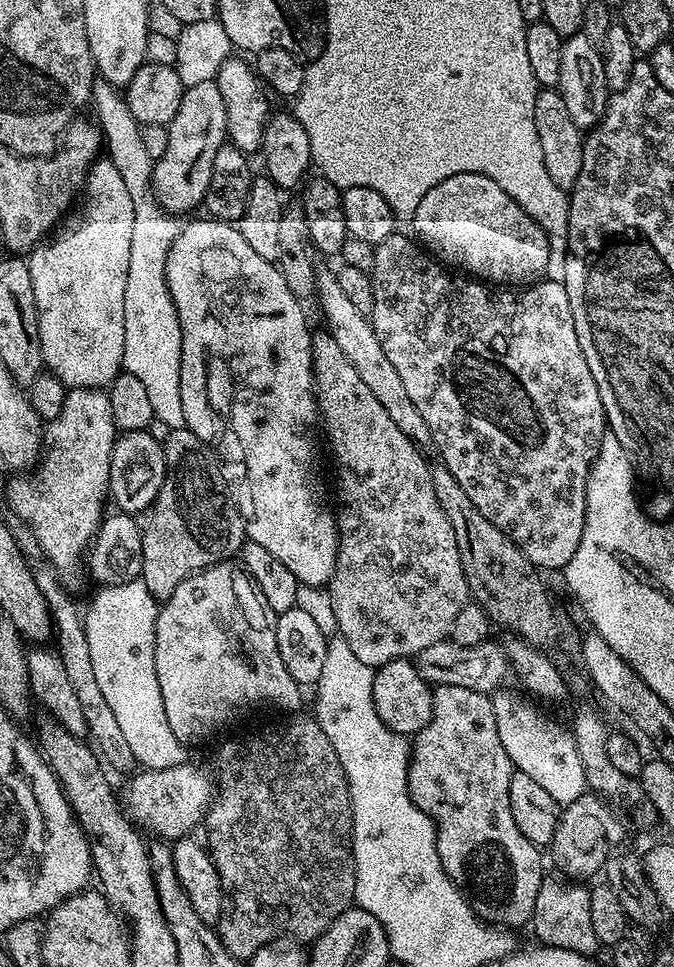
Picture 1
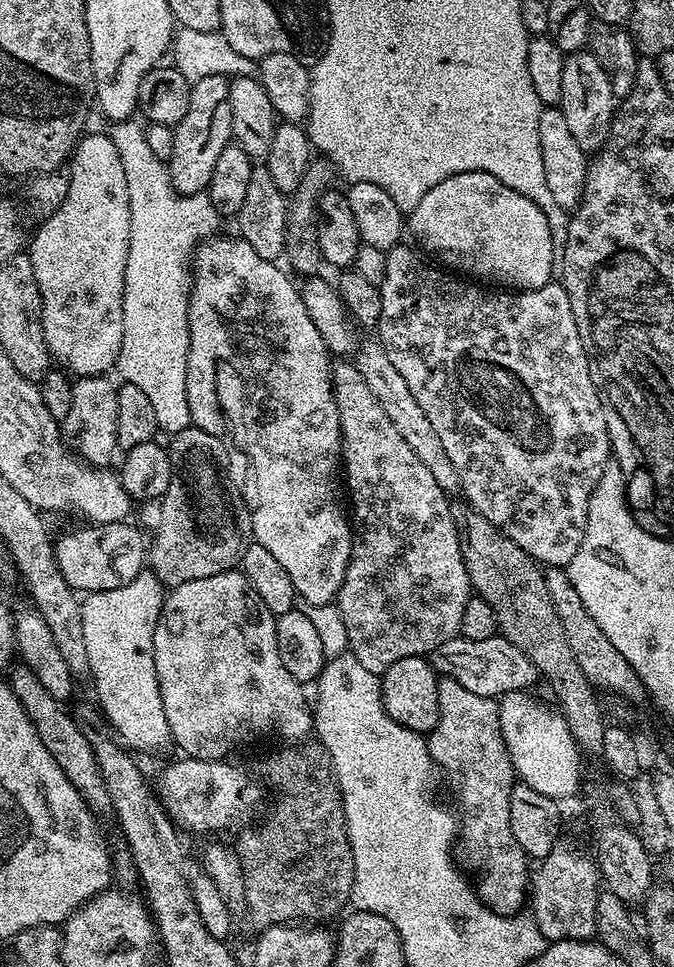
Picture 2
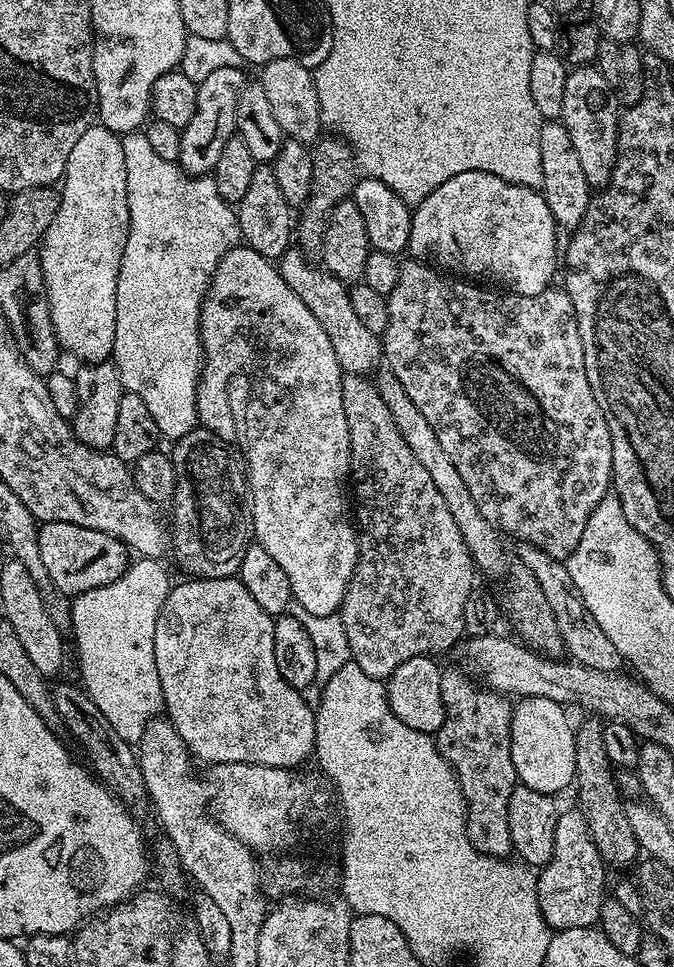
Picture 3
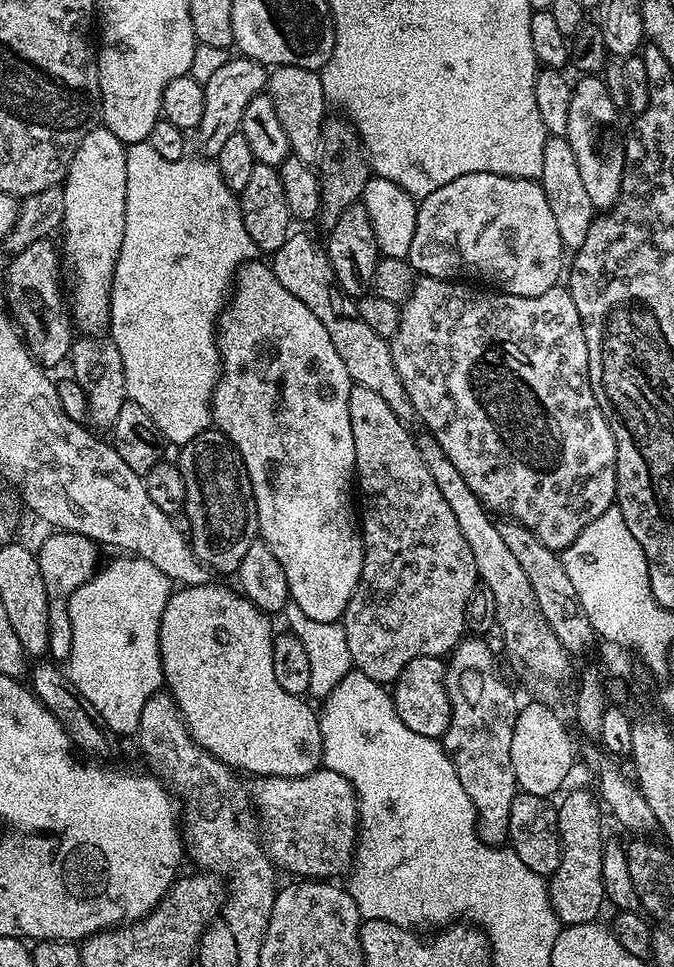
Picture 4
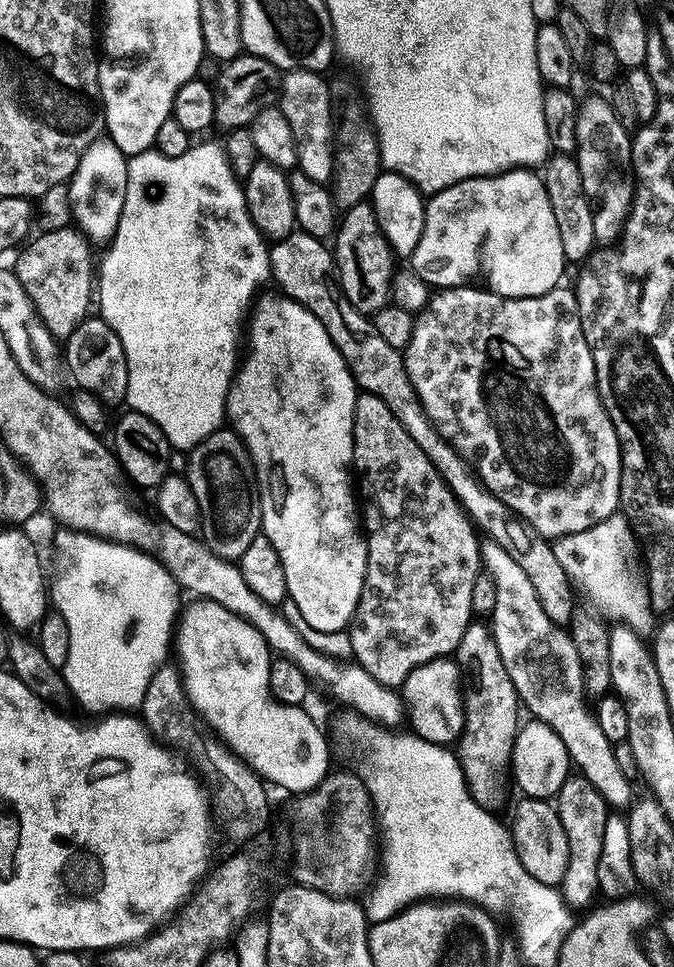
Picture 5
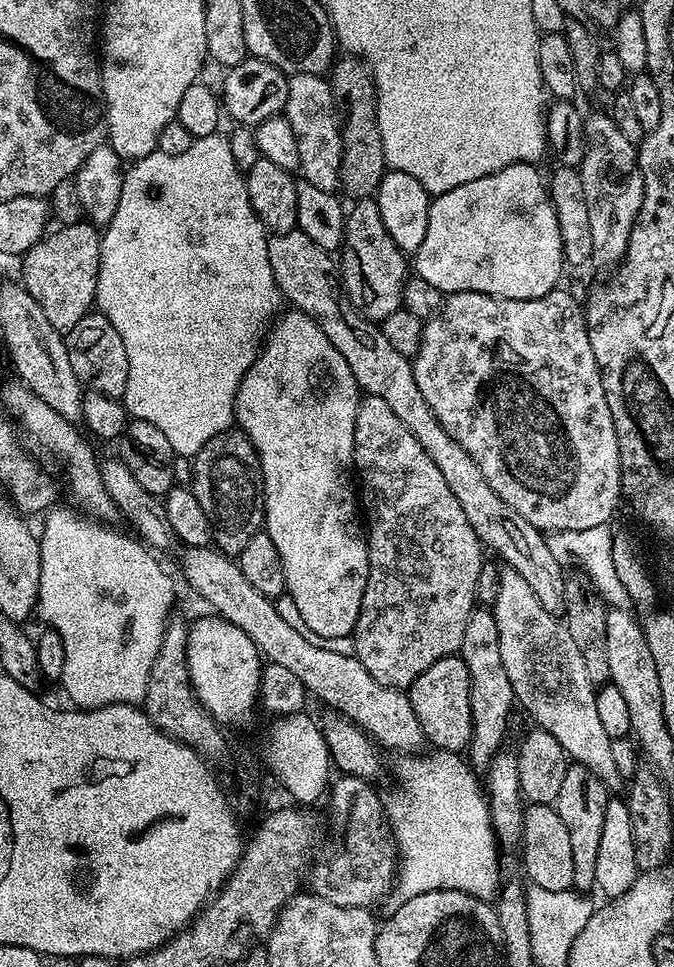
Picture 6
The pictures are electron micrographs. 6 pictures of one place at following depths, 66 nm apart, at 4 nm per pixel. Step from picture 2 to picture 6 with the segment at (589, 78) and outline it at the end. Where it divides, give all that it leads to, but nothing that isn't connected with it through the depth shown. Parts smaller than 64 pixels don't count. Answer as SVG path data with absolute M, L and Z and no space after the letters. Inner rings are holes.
M607 111L596 112L593 116L590 114L584 116L584 140L586 150L578 171L582 178L582 194L586 194L586 210L590 210L590 238L594 238L592 260L595 263L616 266L624 259L632 227L638 218L644 197L644 179L636 157L638 148L637 145L626 140L622 130L618 128Z

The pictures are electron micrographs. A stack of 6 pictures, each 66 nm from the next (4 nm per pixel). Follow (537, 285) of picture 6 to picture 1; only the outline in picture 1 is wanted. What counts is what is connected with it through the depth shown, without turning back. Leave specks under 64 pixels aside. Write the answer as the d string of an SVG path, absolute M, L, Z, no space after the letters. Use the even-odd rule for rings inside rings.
M463 172L462 174L446 176L442 182L438 182L438 186L434 186L420 199L418 202L418 210L412 215L410 227L413 228L411 231L414 233L415 239L419 241L429 253L435 254L437 257L445 256L445 258L440 258L447 261L449 265L457 264L457 266L460 267L457 269L463 270L469 277L481 282L487 282L492 286L527 286L539 281L548 270L548 235L536 225L534 218L530 218L530 214L526 214L526 210L522 210L522 206L518 206L518 202L514 202L514 198L510 198L510 194L506 194L506 190L502 190L502 186L498 186L498 182L494 182L482 174Z

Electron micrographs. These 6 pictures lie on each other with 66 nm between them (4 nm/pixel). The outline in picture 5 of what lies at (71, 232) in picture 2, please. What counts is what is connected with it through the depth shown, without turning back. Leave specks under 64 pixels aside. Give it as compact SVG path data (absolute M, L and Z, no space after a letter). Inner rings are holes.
M107 138L95 140L84 151L68 184L72 203L72 219L75 227L88 237L93 245L107 245L118 230L118 218L122 218L122 202L126 202L126 178L128 157Z

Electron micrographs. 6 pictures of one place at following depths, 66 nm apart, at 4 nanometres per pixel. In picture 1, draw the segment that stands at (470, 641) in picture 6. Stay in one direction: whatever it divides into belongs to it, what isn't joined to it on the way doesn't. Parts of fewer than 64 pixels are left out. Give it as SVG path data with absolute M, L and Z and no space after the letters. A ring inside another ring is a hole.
M435 685L432 690L432 717L430 722L426 722L426 726L421 732L416 733L410 744L410 759L406 769L408 774L408 793L410 798L418 806L418 810L422 810L436 824L436 845L438 846L438 854L435 859L440 863L440 868L445 873L447 879L453 880L457 888L466 897L468 896L467 907L473 916L477 916L480 920L484 920L501 930L517 930L529 923L534 910L534 898L538 898L538 890L546 879L544 868L540 865L541 849L537 845L530 842L530 838L526 838L522 834L522 830L518 830L518 822L514 822L514 814L510 814L510 778L514 771L510 758L506 754L506 749L502 747L502 741L498 738L498 725L494 723L494 706L492 705L491 695L475 692L474 690L466 690L466 686L442 686Z

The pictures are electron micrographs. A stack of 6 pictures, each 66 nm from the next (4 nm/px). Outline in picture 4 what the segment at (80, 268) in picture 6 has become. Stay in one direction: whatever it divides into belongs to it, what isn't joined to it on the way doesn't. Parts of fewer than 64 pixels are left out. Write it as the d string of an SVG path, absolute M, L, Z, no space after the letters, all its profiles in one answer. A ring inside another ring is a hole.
M51 239L39 240L26 246L26 250L15 253L8 264L8 273L4 276L4 292L8 295L7 309L36 363L48 370L69 359L74 343L70 308L65 297L64 300L60 297L62 256L57 245L55 248L52 243Z

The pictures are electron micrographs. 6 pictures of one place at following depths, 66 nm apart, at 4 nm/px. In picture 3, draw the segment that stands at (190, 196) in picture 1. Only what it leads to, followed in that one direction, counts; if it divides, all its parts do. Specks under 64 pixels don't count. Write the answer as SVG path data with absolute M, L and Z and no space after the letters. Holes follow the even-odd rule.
M223 67L222 70L212 71L211 75L207 75L205 79L197 83L198 102L194 106L194 118L190 118L188 125L180 129L182 150L178 163L189 176L202 176L211 173L214 162L218 162L218 158L222 155L222 146L226 146L226 142L230 142L230 138L236 135L238 98L246 83L244 73L245 69L243 67L236 69Z

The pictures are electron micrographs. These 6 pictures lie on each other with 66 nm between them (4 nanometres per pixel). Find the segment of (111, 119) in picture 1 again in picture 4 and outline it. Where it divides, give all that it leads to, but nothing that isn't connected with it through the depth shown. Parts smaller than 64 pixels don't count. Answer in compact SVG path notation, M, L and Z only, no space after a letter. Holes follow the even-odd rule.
M148 143L127 145L126 151L126 230L122 234L122 250L118 254L118 262L112 275L112 292L110 293L110 339L118 346L118 354L122 354L122 370L126 374L126 394L133 400L150 419L158 426L161 437L170 443L183 446L198 434L209 431L212 419L212 391L220 380L220 347L216 344L218 317L224 310L230 296L237 272L242 262L252 262L257 259L258 249L246 234L246 226L242 222L242 210L237 193L230 191L226 182L222 182L222 174L211 159L185 158L178 162L166 162Z

